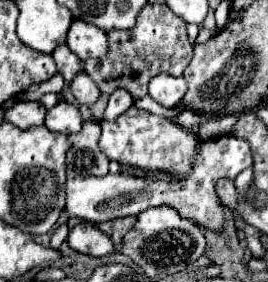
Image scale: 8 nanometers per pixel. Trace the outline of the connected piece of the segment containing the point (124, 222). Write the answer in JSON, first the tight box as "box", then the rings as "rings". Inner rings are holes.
{"box":[97,217,135,251],"rings":[[[125,217],[125,219],[113,219],[107,223],[99,223],[97,227],[111,237],[115,251],[119,251],[119,243],[123,243],[123,235],[127,235],[127,231],[131,231],[133,225],[135,225],[135,217]]]}

